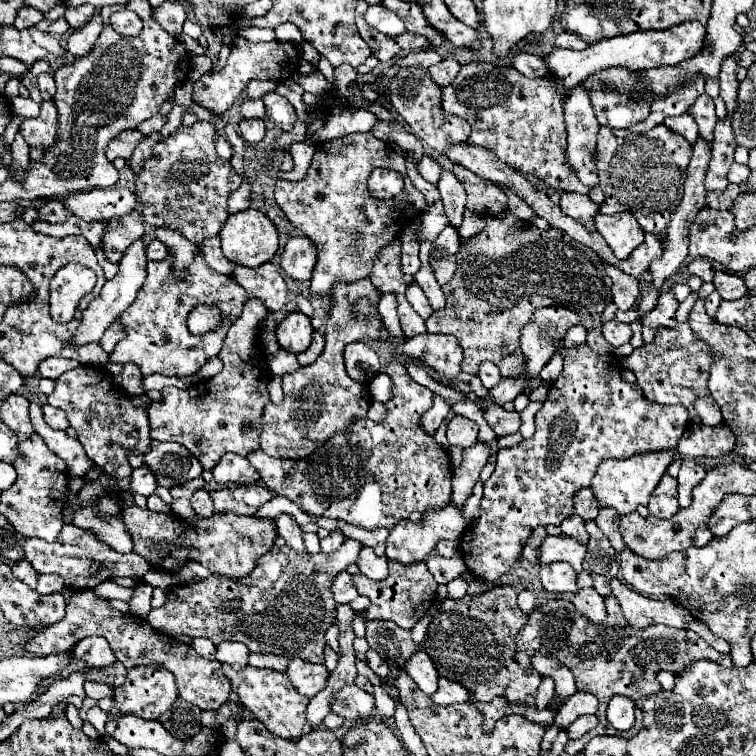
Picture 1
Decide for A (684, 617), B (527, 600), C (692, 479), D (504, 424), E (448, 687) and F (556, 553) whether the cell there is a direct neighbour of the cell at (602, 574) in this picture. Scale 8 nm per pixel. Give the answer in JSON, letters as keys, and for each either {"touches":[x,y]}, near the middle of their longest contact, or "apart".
{"A":{"touches":[609,583]},"B":"apart","C":"apart","D":"apart","E":"apart","F":{"touches":[584,557]}}

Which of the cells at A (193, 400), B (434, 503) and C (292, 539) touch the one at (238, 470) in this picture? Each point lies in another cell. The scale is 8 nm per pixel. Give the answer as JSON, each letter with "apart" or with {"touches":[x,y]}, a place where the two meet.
{"A":{"touches":[226,453]},"B":{"touches":[253,467]},"C":"apart"}

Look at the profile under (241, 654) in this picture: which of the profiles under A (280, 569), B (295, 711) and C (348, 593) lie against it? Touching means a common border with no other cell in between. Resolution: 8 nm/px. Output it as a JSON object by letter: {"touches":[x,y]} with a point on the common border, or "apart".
{"A":{"touches":[236,641]},"B":{"touches":[233,666]},"C":"apart"}

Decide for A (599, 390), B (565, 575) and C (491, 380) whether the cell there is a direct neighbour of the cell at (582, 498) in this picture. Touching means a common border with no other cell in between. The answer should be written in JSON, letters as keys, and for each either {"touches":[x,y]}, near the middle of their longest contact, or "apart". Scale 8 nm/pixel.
{"A":{"touches":[575,494]},"B":"apart","C":"apart"}

